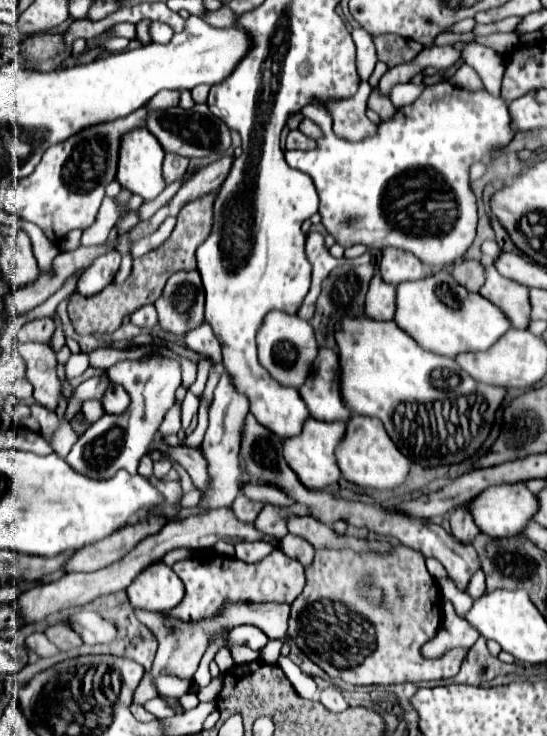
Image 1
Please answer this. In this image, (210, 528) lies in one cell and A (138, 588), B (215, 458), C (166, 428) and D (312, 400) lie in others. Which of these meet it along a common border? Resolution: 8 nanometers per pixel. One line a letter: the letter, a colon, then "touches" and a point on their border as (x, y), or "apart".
A: touches (141, 572)
B: touches (217, 509)
C: apart
D: apart

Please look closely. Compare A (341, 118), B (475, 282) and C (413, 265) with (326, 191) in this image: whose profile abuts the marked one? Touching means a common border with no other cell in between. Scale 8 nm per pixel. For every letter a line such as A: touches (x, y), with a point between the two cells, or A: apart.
A: touches (333, 128)
B: touches (455, 260)
C: touches (407, 251)

